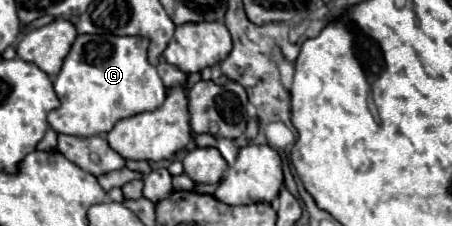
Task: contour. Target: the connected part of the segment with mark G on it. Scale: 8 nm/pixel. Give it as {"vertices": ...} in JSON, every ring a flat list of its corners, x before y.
{"vertices":[[114,34,78,36,68,56,64,58,60,74,54,78,54,90,60,100,60,106,48,114,48,124,60,134,82,138,108,134,118,120,146,110,156,110,166,98,166,86,162,84,156,66,148,62,148,40,138,36,114,36]]}

